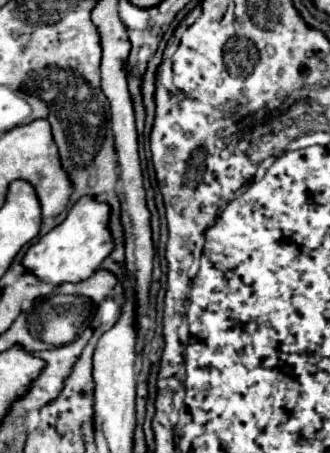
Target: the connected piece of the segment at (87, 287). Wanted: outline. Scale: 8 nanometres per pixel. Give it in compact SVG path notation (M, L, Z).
M96 270L96 274L92 274L92 278L84 280L84 282L76 282L76 284L64 284L60 294L78 294L84 298L90 298L94 304L102 302L112 288L116 286L116 278L114 274L106 272L106 270Z

